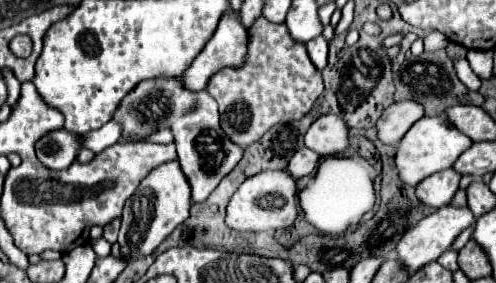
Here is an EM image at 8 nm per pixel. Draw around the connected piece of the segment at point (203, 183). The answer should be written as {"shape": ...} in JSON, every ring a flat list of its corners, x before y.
{"shape":[[178,78,172,80,146,80,138,88,134,88,118,106,114,120,122,122,124,134,120,142,130,142,130,136,148,136,156,132,158,128,172,128,174,142,178,146,178,162,180,168,192,188,192,202,200,204,204,202,220,184,220,180,232,172,232,168,242,158,242,148,238,144,232,144,224,136,224,130,220,128,220,116,218,116,218,104,208,92,188,92,182,88,182,82]]}

